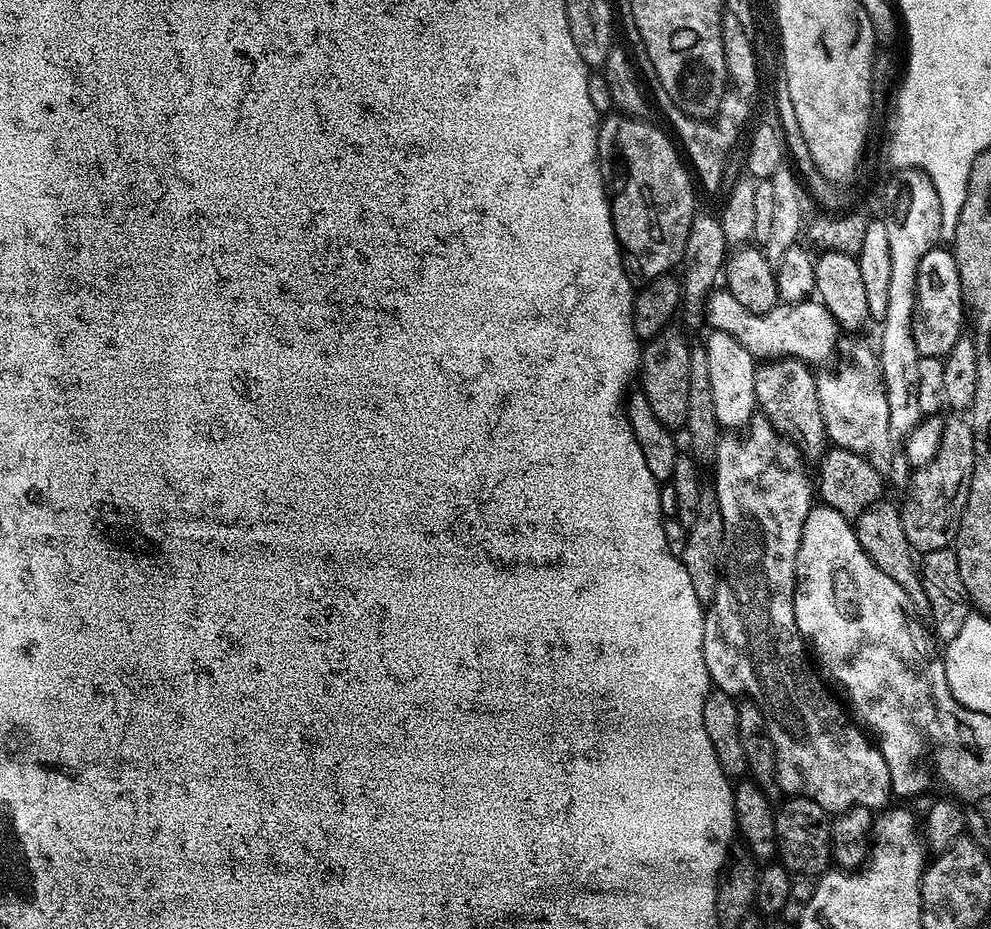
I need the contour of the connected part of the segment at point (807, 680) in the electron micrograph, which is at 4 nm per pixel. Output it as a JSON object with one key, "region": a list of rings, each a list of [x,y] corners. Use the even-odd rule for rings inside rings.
{"region":[[[763,414],[753,416],[743,433],[744,440],[732,436],[735,435],[721,439],[714,461],[714,495],[722,510],[726,555],[716,597],[704,614],[704,665],[709,681],[733,698],[747,698],[758,706],[762,718],[766,718],[766,730],[776,751],[776,777],[781,793],[810,798],[829,814],[854,806],[883,809],[887,805],[884,803],[893,799],[890,770],[886,770],[879,747],[869,739],[865,729],[854,722],[845,705],[840,705],[820,681],[821,673],[810,659],[794,618],[796,559],[808,511],[814,506],[814,484],[803,472],[805,461],[788,439],[772,429],[772,423]]]}

